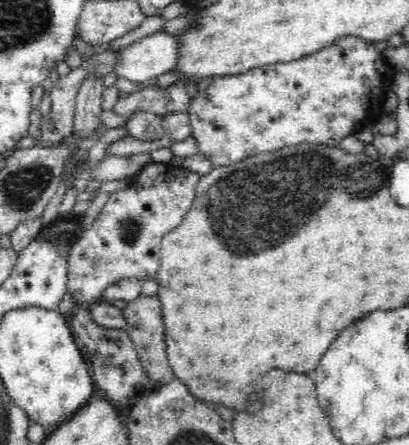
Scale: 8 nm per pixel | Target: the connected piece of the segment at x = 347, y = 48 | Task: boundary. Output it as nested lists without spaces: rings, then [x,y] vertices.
[[[343,36],[339,41],[324,47],[321,51],[300,57],[290,62],[279,62],[270,66],[254,67],[251,71],[237,75],[213,76],[210,84],[205,90],[198,92],[192,99],[188,114],[191,119],[192,137],[197,141],[199,152],[211,161],[213,167],[229,166],[252,157],[256,154],[271,153],[280,151],[285,147],[297,146],[300,143],[323,143],[329,147],[341,148],[341,142],[345,137],[354,135],[357,124],[375,124],[382,114],[385,93],[385,60],[381,52],[377,51],[374,42],[368,42],[357,36]]]

